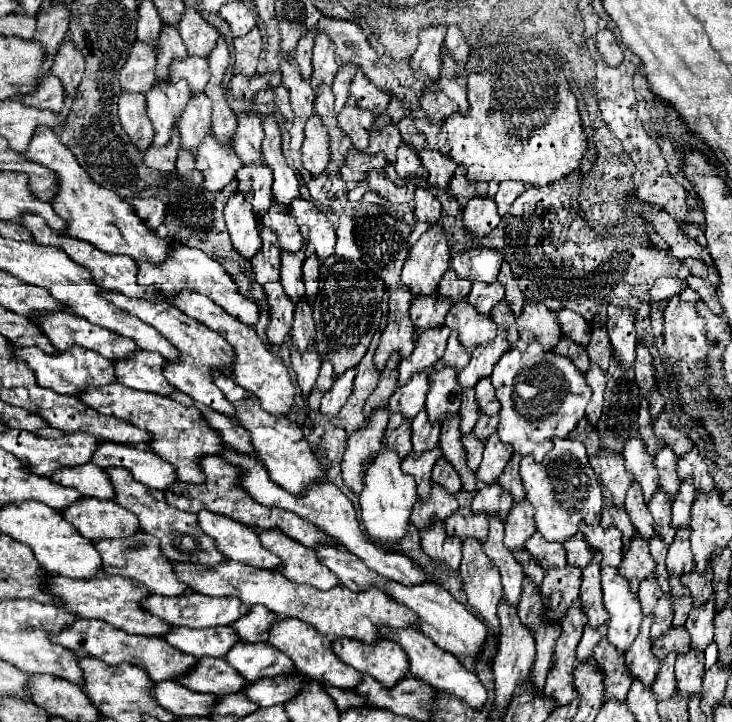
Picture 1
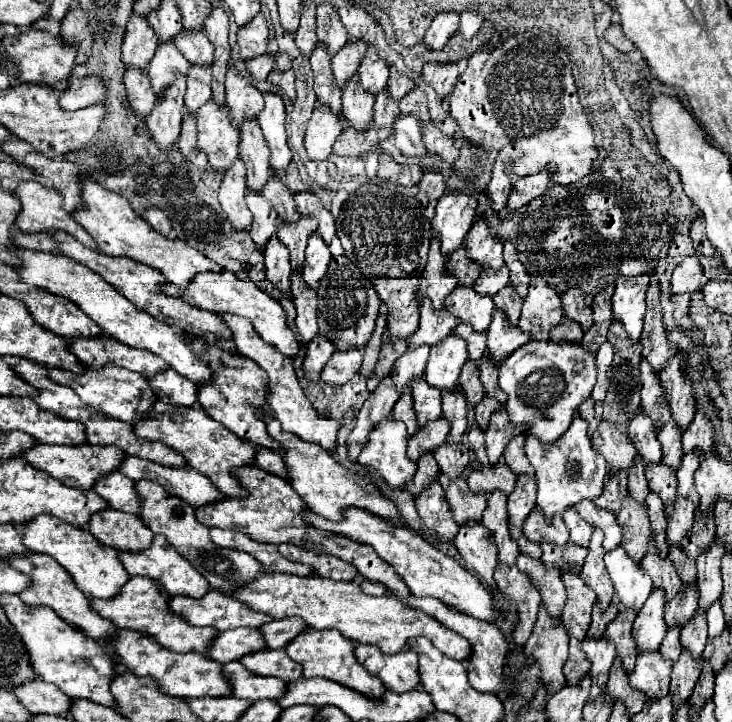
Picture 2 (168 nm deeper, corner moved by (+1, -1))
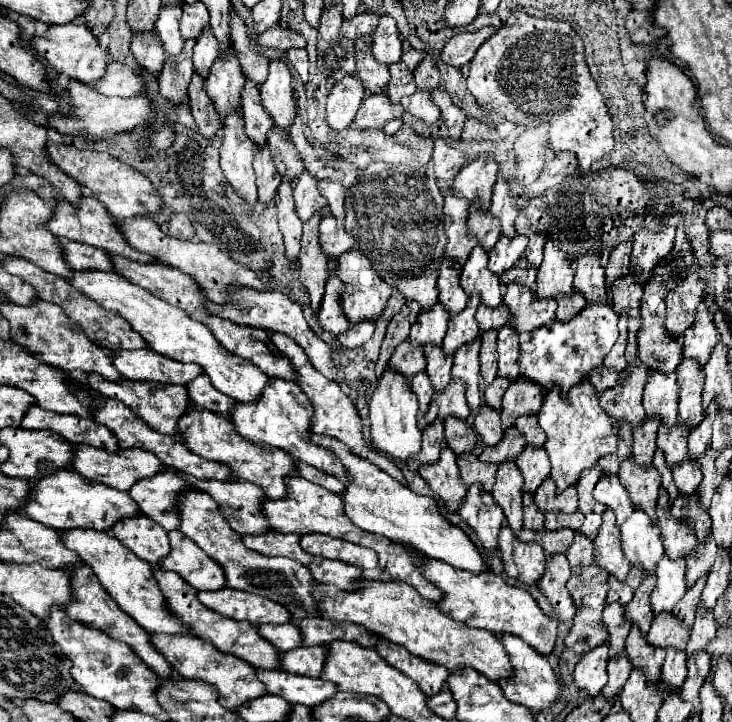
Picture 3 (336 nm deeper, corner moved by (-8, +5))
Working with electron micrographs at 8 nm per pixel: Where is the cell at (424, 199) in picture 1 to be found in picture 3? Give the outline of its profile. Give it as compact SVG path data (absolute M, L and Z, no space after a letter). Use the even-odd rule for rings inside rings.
M435 140L435 148L433 148L433 174L437 180L441 182L451 182L457 172L461 170L461 166L465 164L465 154L449 144L445 144L443 140Z

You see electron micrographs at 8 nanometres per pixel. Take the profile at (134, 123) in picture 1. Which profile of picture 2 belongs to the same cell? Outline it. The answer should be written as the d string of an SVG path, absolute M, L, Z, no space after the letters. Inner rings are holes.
M130 66L126 68L124 84L126 84L126 94L128 94L132 110L136 112L136 116L146 118L156 102L156 94L152 90L150 78L140 68Z

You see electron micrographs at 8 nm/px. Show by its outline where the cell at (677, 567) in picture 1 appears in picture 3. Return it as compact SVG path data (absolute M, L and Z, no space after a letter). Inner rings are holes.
M685 460L683 464L673 468L673 480L677 486L677 492L683 498L691 498L697 494L699 482L701 482L701 470L699 464L693 460Z

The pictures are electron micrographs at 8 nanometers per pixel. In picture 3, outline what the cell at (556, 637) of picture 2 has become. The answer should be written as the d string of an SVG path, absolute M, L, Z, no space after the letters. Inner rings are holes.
M555 554L547 558L545 574L539 582L539 590L545 594L545 598L555 610L557 620L561 622L571 620L575 614L573 600L569 598L569 592L565 588L565 582L569 580L569 576L571 576L571 570L569 570L567 558L563 554Z

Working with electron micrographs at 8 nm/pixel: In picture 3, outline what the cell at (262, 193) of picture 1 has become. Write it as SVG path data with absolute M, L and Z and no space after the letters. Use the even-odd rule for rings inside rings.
M245 82L243 94L241 94L241 110L245 120L245 134L253 140L255 146L259 148L265 146L269 130L273 128L273 120L261 106L261 96L253 82Z

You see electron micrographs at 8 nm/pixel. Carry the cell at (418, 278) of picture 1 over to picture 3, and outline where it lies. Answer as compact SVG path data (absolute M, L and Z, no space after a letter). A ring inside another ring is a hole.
M481 154L477 160L465 164L463 170L455 176L451 192L457 198L467 198L469 204L473 204L473 200L479 200L481 208L489 208L495 180L497 162L493 160L493 156Z

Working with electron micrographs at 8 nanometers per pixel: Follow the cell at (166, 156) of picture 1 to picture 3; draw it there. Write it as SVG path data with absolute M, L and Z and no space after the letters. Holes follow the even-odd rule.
M185 40L183 52L177 58L167 58L159 74L159 92L165 100L181 104L187 100L187 86L193 76L193 46L195 40Z

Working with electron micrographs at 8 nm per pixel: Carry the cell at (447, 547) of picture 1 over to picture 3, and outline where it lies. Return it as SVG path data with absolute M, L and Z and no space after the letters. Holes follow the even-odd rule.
M443 446L439 462L433 466L421 466L419 474L429 484L429 488L443 500L449 512L457 512L461 508L467 488L461 482L457 470L457 456L453 454L453 450Z

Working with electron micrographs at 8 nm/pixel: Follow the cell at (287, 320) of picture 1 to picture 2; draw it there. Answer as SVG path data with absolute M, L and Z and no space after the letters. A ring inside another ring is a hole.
M272 236L266 244L266 280L274 284L280 292L290 290L290 276L292 276L292 266L290 266L290 250L276 238Z

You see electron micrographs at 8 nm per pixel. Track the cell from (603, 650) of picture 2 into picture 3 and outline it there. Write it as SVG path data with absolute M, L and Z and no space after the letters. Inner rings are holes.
M609 604L603 610L603 624L609 632L609 656L613 658L615 654L623 652L625 648L625 638L629 634L631 622L625 620L625 608L619 604Z

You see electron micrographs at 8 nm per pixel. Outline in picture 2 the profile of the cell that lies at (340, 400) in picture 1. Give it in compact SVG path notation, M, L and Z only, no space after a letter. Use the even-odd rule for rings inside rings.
M358 348L336 350L332 354L332 358L328 360L328 364L324 366L320 378L326 384L342 386L342 384L346 384L358 372L360 364L362 364L362 352Z

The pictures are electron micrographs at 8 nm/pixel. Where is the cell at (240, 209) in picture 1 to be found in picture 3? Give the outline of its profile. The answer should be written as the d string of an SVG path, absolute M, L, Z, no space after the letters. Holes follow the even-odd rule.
M231 114L223 122L223 146L221 146L221 170L227 182L235 188L239 198L253 204L257 202L257 186L253 172L253 156L257 146L247 138L243 130L243 118Z

